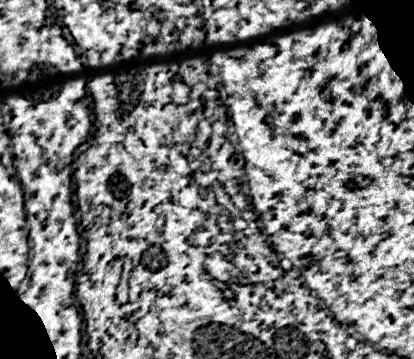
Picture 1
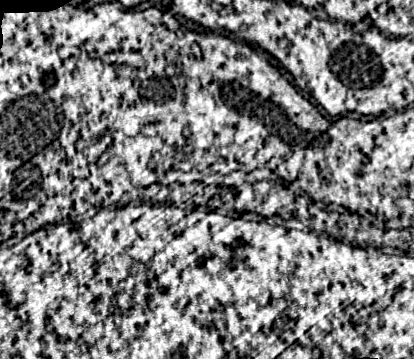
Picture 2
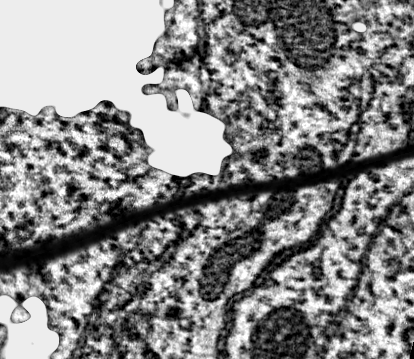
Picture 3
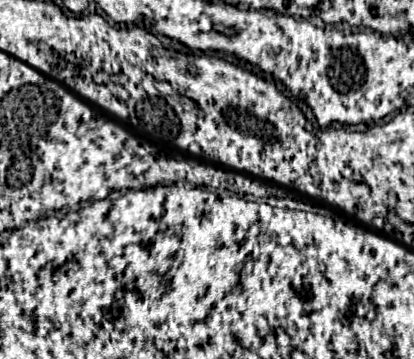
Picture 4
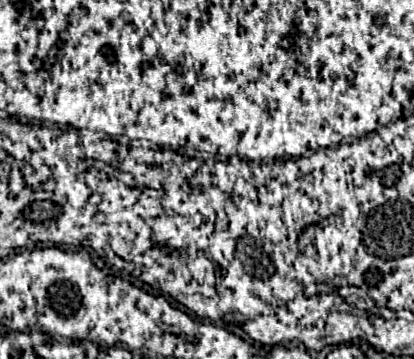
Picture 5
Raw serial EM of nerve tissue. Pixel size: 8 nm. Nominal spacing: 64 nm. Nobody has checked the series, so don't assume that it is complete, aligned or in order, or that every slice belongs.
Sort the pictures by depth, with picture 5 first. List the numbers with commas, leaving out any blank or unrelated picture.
5, 4, 2, 3, 1

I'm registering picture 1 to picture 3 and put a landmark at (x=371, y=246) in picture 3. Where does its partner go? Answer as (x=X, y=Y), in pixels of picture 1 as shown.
(x=23, y=205)

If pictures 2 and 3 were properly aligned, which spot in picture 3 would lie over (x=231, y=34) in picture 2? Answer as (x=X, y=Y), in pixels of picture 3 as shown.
(x=334, y=210)

